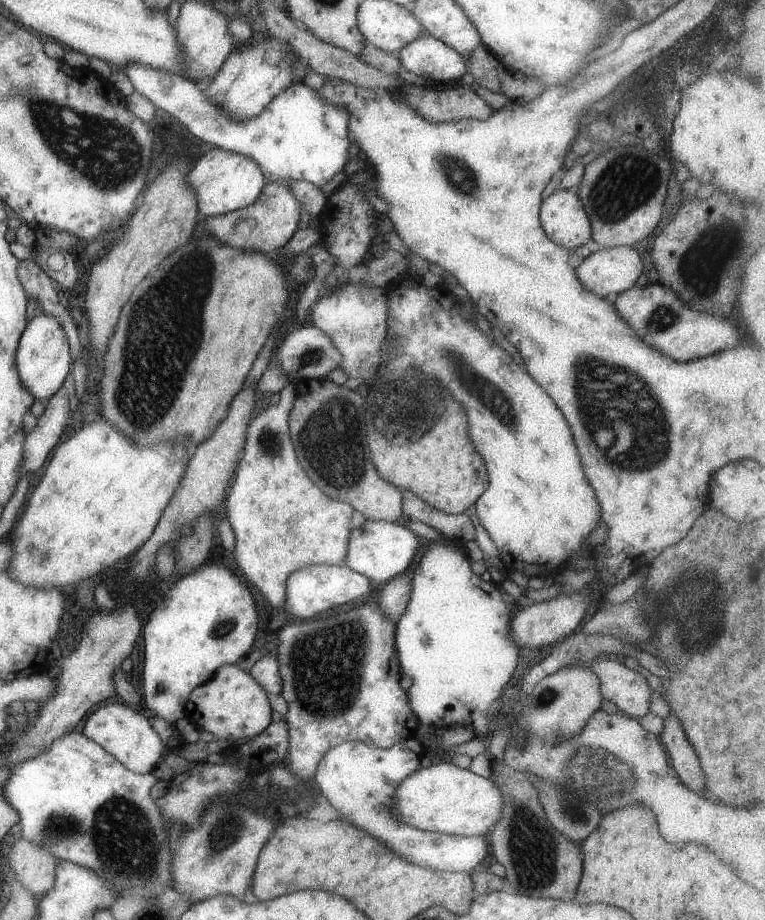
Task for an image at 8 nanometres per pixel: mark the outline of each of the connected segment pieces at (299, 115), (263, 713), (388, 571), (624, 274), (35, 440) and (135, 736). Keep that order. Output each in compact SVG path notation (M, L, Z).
M127 64L124 68L133 89L158 109L176 118L195 138L222 150L253 158L266 182L305 181L321 188L343 170L350 146L347 134L349 112L329 104L317 90L302 82L293 82L281 90L255 118L233 118L205 98L201 87L181 76L149 66Z
M227 664L219 666L212 678L203 683L201 687L195 687L189 692L185 708L185 716L188 720L197 725L207 733L214 735L214 739L233 742L239 738L254 738L258 736L272 722L271 707L267 700L265 690L253 680L250 670L240 669L237 664Z
M365 521L361 528L350 533L343 565L365 576L374 585L385 584L391 578L405 572L415 556L419 539L413 532L407 530L402 522Z
M629 245L600 248L575 268L575 276L591 294L612 298L636 283L643 272L639 257Z
M53 394L45 402L43 414L38 417L33 430L27 432L21 452L19 476L39 470L45 463L47 454L53 451L63 429L69 424L69 401L66 395Z
M113 702L113 704L103 704L97 707L85 718L81 734L87 740L101 746L101 749L105 750L107 754L111 754L111 757L125 766L126 770L136 774L149 773L155 766L155 762L167 753L161 738L149 725L147 715L126 703Z

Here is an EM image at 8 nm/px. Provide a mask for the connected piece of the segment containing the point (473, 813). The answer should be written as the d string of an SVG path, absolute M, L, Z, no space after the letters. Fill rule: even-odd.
M444 757L401 778L389 798L395 818L417 830L445 835L485 836L501 814L501 794L490 778L453 766Z

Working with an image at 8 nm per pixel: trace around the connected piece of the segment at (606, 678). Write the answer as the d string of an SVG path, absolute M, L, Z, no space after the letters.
M595 660L588 668L593 672L593 676L597 676L597 684L602 700L611 702L617 706L619 713L635 720L641 719L648 714L649 696L651 690L645 678L633 670L626 668L621 661L613 660Z

